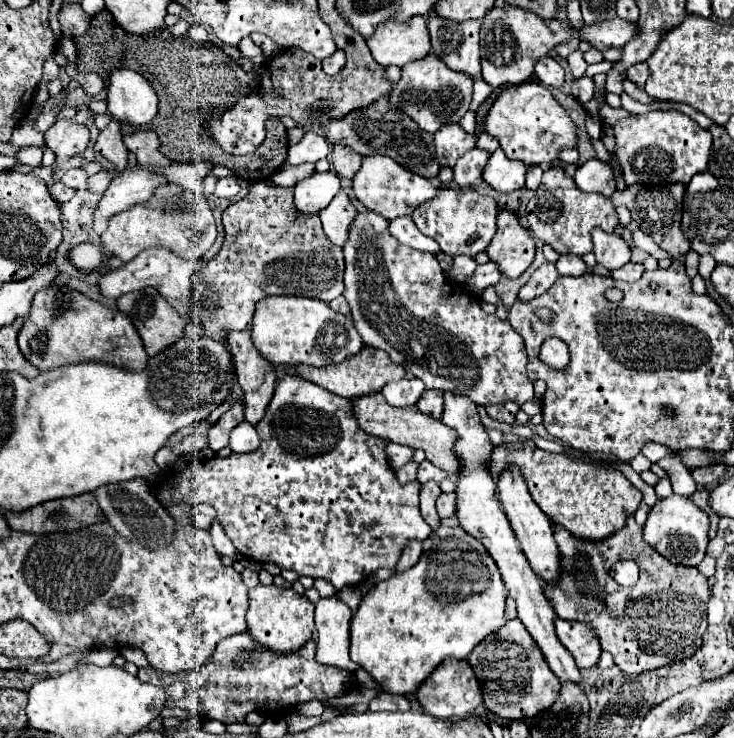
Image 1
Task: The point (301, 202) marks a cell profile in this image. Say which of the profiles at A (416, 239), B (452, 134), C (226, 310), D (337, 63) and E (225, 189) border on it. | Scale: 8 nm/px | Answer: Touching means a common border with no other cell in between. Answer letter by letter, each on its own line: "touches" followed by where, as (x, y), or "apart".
A: apart
B: apart
C: touches (296, 206)
D: apart
E: apart

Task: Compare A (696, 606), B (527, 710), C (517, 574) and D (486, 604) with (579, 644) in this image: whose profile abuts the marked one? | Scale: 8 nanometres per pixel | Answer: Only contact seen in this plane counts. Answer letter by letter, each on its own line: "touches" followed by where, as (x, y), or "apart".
A: touches (583, 624)
B: apart
C: touches (564, 645)
D: apart

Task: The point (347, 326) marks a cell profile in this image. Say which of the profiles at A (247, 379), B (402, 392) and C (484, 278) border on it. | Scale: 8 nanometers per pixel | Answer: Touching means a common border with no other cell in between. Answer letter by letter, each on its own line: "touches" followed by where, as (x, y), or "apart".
A: touches (259, 351)
B: apart
C: apart

